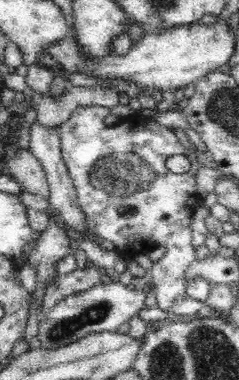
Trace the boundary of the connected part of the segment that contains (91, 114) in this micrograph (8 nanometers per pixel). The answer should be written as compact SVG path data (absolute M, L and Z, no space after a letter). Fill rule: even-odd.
M80 107L59 126L62 159L73 180L78 203L82 207L82 212L86 214L86 225L90 232L113 242L116 252L122 256L128 257L138 252L164 247L164 256L158 262L153 262L149 275L156 287L157 307L178 316L199 316L207 313L205 303L188 297L187 281L183 277L185 270L196 260L195 247L192 244L191 218L199 201L202 200L196 192L195 176L201 166L198 156L180 144L173 129L158 124L153 118L130 115L112 126L107 126L104 119L108 115L110 109L106 107ZM176 155L184 155L192 161L188 172L175 174L166 168L168 158Z

